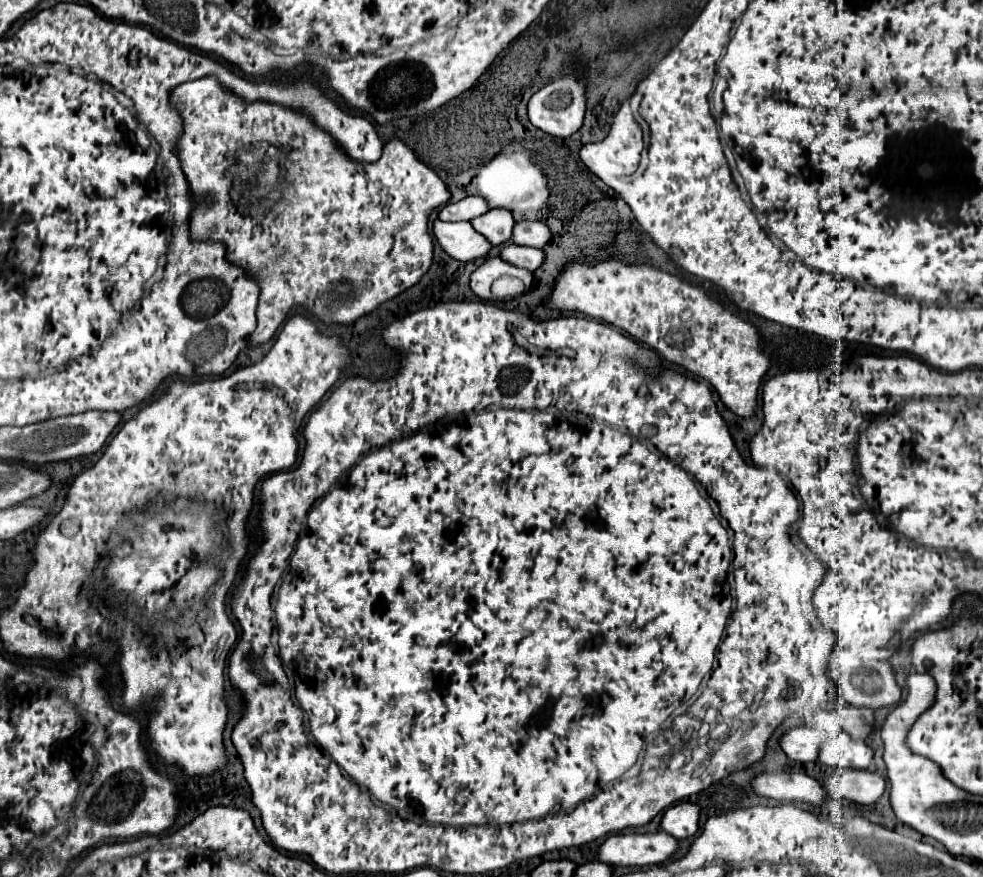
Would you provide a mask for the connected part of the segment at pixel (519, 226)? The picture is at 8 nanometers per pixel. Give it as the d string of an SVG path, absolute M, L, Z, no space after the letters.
M520 221L514 225L512 241L518 245L542 249L550 241L550 229L542 221Z

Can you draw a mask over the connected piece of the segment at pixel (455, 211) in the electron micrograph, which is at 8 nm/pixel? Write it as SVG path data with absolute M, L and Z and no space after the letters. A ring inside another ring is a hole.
M470 195L456 203L450 201L444 207L440 207L438 219L442 219L442 221L470 221L486 211L488 211L486 199L482 199L480 195Z

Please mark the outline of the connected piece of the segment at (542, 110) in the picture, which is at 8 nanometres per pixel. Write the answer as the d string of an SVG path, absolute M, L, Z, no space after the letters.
M562 77L554 83L548 83L546 87L542 87L538 93L532 95L532 99L528 101L528 117L530 123L554 137L570 137L572 133L576 133L582 127L582 119L584 119L584 111L586 111L586 97L584 97L584 85L572 77Z

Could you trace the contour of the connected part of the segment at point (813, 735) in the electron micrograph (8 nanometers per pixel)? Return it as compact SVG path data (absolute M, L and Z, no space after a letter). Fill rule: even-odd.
M794 727L780 737L780 747L788 759L806 763L806 761L816 761L818 747L822 741L824 735L818 731L808 727Z

